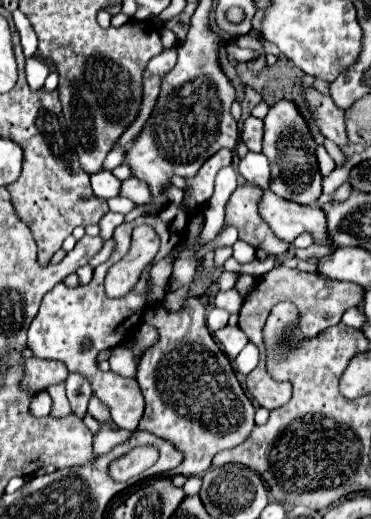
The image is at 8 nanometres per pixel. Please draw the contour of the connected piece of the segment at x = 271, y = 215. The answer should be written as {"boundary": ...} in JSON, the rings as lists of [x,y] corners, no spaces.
{"boundary":[[[266,190],[260,198],[260,216],[266,220],[274,236],[292,244],[302,232],[314,234],[318,244],[326,244],[326,218],[318,206],[302,206]]]}

